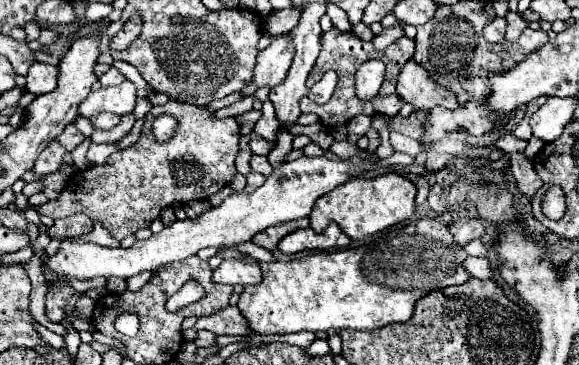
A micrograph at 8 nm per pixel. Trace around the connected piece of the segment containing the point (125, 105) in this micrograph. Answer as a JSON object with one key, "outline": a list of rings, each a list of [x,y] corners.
{"outline":[[[126,80],[120,86],[90,92],[88,98],[80,102],[78,114],[84,118],[92,118],[98,112],[114,112],[118,116],[124,116],[134,110],[134,104],[136,104],[136,88],[130,80]]]}

